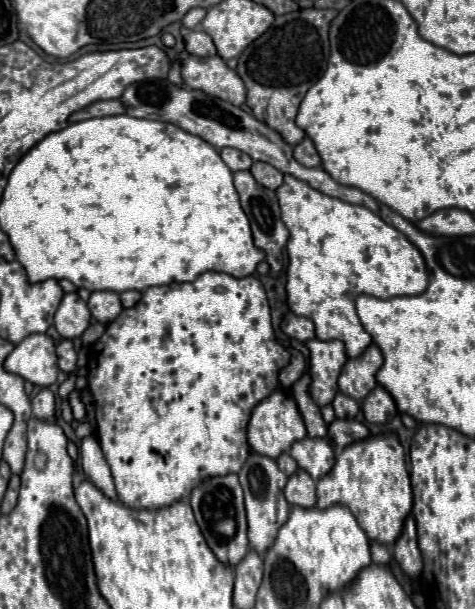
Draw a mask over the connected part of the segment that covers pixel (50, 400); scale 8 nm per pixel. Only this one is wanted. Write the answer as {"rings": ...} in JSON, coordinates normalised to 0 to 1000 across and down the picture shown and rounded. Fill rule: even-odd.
{"rings":[[[86,639],[69,655],[69,675],[82,688],[116,691],[116,649],[103,639]]]}

